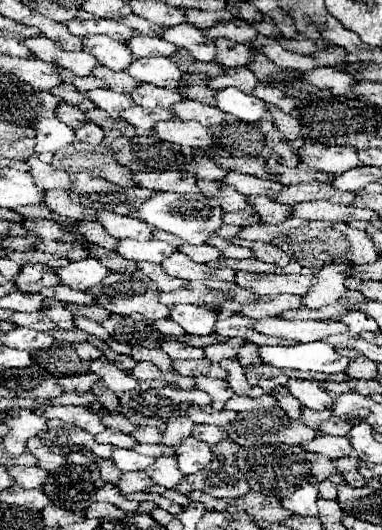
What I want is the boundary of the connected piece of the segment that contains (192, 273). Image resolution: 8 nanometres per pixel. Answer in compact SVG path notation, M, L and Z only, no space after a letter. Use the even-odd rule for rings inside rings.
M184 253L170 255L170 259L166 259L166 263L162 263L162 267L172 277L186 279L186 281L192 281L192 279L208 279L208 277L214 277L218 273L216 267L210 267L210 265L204 265L204 263L196 263L196 261L192 261Z

